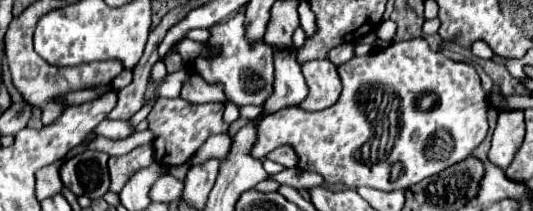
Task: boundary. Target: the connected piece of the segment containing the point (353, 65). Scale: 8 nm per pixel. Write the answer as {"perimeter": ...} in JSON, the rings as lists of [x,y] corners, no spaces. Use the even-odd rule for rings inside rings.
{"perimeter":[[[423,38],[391,42],[387,48],[355,56],[339,66],[339,78],[343,92],[333,106],[319,112],[287,108],[263,118],[253,150],[255,158],[265,158],[276,147],[289,144],[299,156],[299,168],[319,172],[327,184],[369,186],[391,192],[405,190],[467,158],[487,134],[489,100],[475,68],[431,52]],[[383,92],[399,96],[399,132],[393,146],[385,146],[375,136],[367,116],[367,108],[377,108],[377,98]]]}

